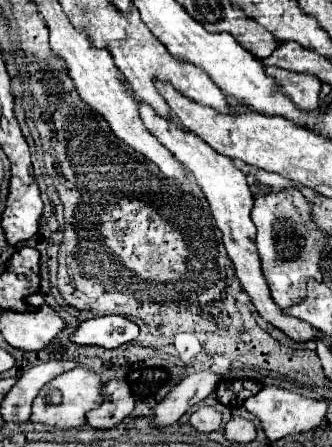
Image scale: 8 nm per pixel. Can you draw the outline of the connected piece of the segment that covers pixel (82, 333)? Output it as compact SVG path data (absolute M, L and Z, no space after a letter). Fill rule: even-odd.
M100 316L86 320L70 336L78 346L100 346L100 348L118 348L130 344L138 336L138 326L122 316Z

